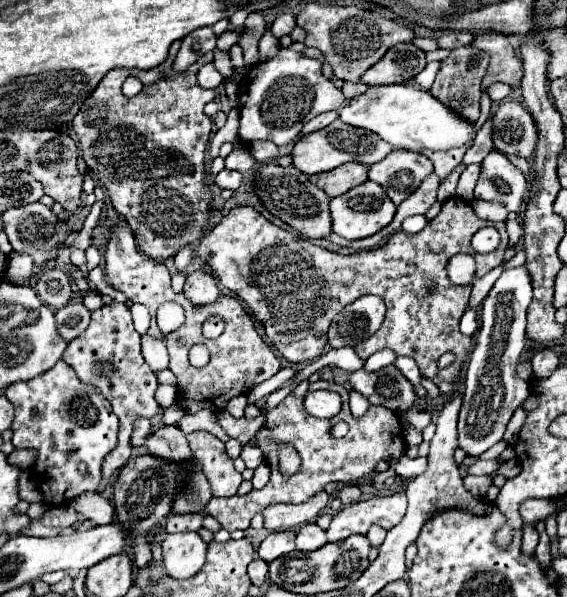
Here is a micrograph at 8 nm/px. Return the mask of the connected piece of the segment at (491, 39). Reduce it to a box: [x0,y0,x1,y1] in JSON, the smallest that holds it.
[472,32,522,88]

